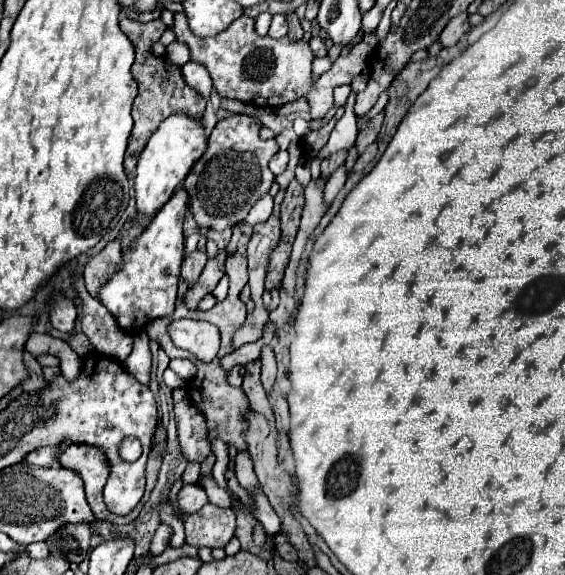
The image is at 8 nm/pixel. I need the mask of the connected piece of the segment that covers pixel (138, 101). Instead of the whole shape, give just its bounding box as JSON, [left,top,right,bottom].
[120,17,206,173]

